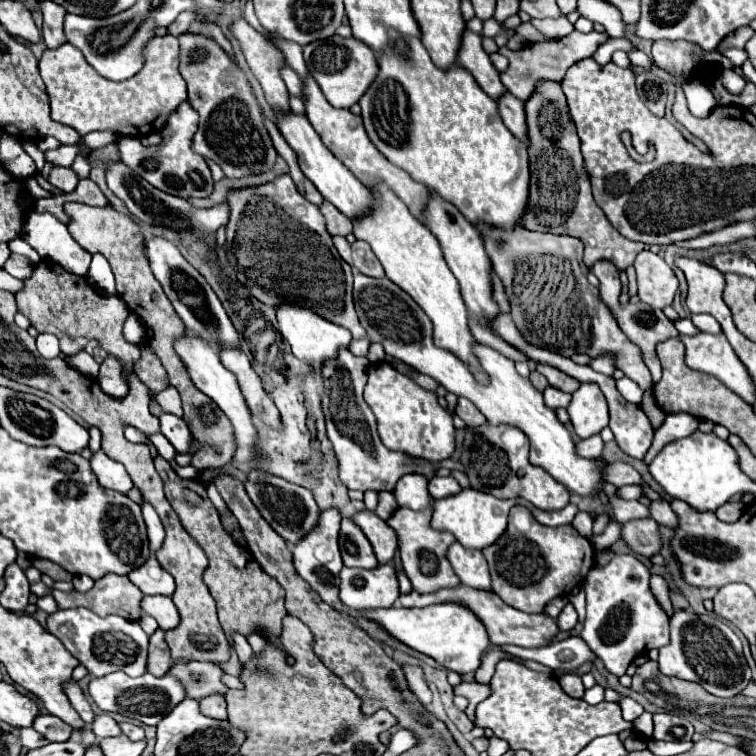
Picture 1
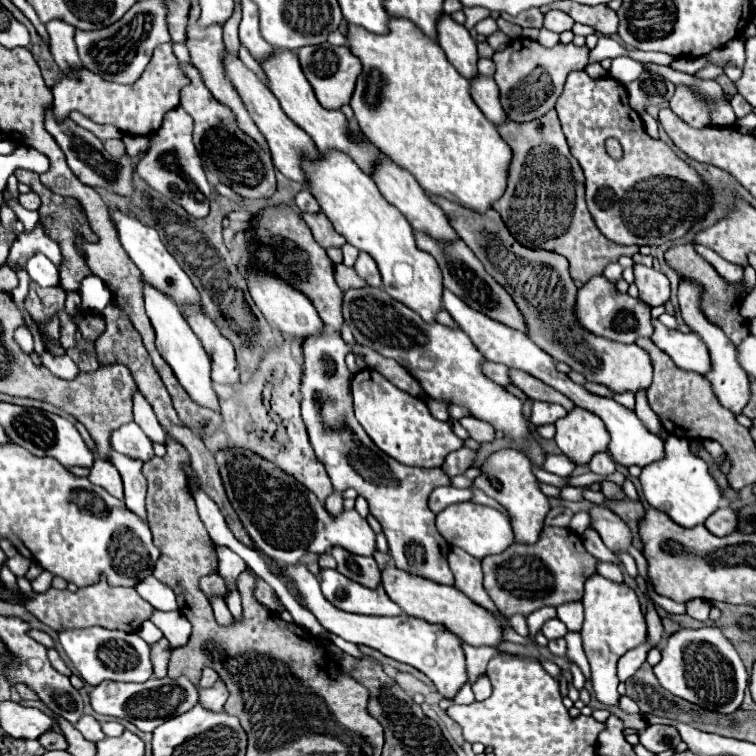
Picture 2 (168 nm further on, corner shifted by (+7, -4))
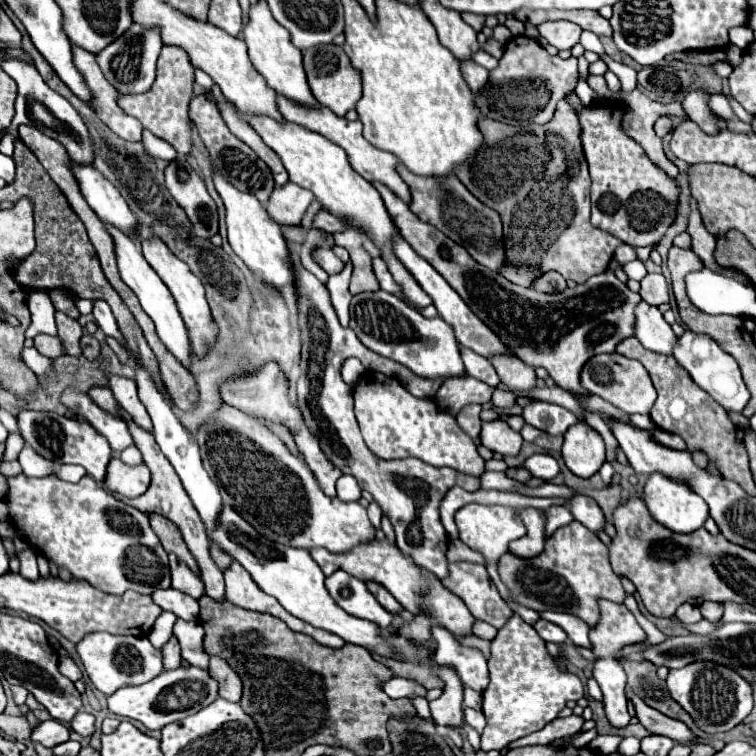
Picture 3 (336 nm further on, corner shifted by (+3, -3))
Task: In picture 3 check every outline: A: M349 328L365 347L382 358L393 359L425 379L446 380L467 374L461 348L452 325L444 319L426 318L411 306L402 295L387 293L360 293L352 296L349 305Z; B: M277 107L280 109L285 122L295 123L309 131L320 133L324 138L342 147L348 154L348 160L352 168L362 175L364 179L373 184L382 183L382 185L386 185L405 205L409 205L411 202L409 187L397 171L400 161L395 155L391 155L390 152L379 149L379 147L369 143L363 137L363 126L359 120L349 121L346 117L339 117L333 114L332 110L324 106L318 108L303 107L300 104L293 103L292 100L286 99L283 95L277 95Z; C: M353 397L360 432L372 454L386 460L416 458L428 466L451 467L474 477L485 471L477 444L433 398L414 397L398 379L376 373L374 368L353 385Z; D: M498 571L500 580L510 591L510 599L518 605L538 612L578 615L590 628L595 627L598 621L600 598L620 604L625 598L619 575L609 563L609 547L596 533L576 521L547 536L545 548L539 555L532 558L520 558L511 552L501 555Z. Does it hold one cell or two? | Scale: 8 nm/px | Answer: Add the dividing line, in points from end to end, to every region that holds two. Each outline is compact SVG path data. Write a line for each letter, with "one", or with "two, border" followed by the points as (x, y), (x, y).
A: one
B: one
C: one
D: one

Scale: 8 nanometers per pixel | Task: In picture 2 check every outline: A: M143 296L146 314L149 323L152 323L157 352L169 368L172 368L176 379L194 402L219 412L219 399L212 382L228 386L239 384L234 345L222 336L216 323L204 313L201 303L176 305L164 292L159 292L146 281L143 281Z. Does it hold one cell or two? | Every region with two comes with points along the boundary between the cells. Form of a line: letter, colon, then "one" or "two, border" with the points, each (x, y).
A: two, border (180, 306), (181, 314), (208, 356), (210, 377), (213, 380)

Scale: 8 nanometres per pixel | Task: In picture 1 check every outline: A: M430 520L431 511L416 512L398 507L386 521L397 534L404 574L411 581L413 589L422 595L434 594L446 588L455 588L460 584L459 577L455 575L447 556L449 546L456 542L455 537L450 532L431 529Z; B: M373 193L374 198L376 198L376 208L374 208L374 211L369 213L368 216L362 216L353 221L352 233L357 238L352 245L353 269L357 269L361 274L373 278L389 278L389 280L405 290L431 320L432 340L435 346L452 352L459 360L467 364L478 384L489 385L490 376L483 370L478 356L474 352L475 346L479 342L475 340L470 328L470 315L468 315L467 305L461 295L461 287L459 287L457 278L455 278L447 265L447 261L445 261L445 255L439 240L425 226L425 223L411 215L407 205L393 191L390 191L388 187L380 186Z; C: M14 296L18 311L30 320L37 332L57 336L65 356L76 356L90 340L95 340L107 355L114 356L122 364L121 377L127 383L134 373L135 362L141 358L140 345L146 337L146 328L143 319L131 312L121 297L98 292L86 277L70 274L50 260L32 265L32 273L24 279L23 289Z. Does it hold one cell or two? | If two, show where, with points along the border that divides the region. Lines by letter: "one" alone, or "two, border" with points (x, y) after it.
A: one
B: two, border (357, 239), (362, 239), (372, 249), (375, 257), (384, 269), (385, 276)
C: two, border (129, 310), (123, 320), (121, 332), (128, 341), (139, 346)

